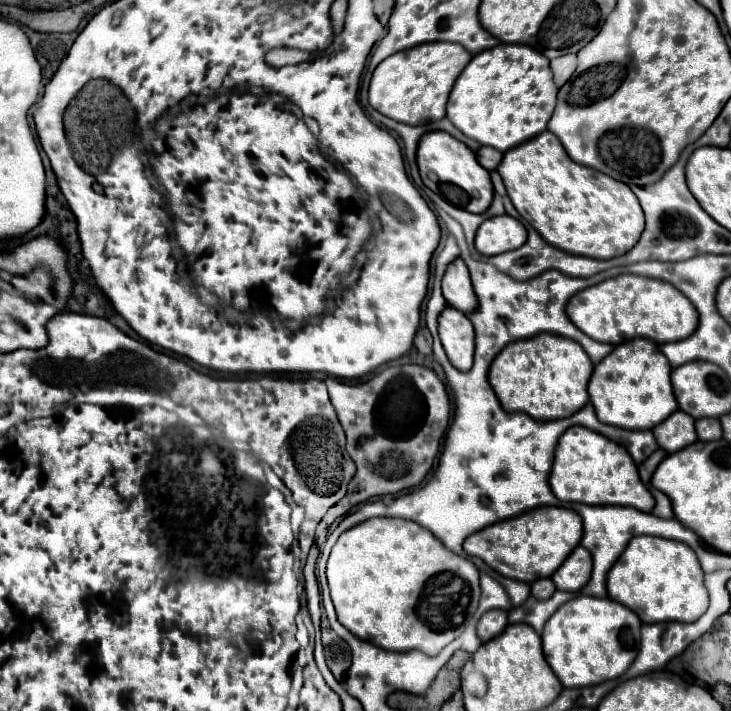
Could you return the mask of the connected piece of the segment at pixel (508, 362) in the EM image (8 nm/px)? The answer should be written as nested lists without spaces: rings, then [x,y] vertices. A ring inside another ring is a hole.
[[[542,332],[534,338],[508,344],[492,362],[488,380],[506,412],[524,412],[536,420],[568,418],[588,402],[588,380],[592,376],[592,360],[566,336]]]

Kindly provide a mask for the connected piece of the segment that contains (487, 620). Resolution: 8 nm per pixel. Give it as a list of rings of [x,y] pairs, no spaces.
[[[490,610],[478,622],[478,636],[482,642],[498,636],[508,624],[508,616],[504,610]]]

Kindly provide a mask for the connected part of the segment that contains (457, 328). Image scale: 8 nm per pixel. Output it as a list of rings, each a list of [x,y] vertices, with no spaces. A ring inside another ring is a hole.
[[[448,306],[438,318],[438,330],[450,364],[460,372],[468,372],[474,358],[474,328],[468,316]]]

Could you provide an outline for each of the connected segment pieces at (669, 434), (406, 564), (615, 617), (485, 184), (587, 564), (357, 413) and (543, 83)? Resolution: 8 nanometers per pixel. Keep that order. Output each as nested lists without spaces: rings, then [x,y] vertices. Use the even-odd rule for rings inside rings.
[[[676,410],[670,418],[658,424],[652,432],[656,436],[658,446],[664,448],[668,454],[678,452],[680,448],[686,448],[688,444],[694,444],[698,440],[692,416],[680,410]]]
[[[370,518],[366,522],[360,522],[356,524],[354,528],[346,530],[340,534],[340,538],[336,540],[332,552],[330,552],[330,558],[328,558],[328,568],[326,568],[326,574],[328,574],[328,586],[330,586],[330,594],[332,594],[332,602],[334,602],[334,608],[336,608],[336,614],[338,614],[338,620],[344,628],[348,628],[354,636],[358,636],[360,640],[368,640],[384,650],[396,650],[396,652],[406,652],[406,650],[422,650],[424,654],[428,656],[436,656],[446,644],[450,644],[454,638],[458,638],[462,634],[462,630],[466,628],[470,616],[474,616],[476,608],[478,608],[478,598],[480,598],[480,586],[478,586],[478,568],[462,558],[462,556],[456,556],[454,552],[446,550],[442,546],[440,540],[436,540],[432,536],[432,532],[428,532],[426,528],[422,528],[420,524],[412,522],[412,520],[404,520],[404,518]]]
[[[576,596],[562,604],[546,622],[542,650],[566,688],[594,686],[628,670],[640,648],[640,618],[612,598]]]
[[[428,132],[420,138],[418,168],[422,182],[456,208],[468,210],[472,214],[482,214],[492,202],[494,190],[488,170],[480,168],[474,152],[460,140],[452,138],[448,132]]]
[[[578,546],[564,560],[564,564],[552,574],[552,582],[556,584],[558,590],[580,592],[580,588],[590,580],[590,572],[592,572],[592,556],[586,548]]]
[[[390,366],[370,378],[362,384],[346,384],[336,378],[326,378],[330,400],[336,408],[338,420],[346,432],[346,450],[350,458],[356,462],[358,472],[348,484],[346,496],[328,510],[328,514],[322,518],[322,522],[316,528],[316,540],[310,548],[304,576],[308,582],[306,594],[308,594],[308,610],[312,614],[312,620],[320,620],[320,590],[318,582],[310,582],[314,576],[314,564],[318,558],[318,548],[324,544],[330,524],[348,514],[356,504],[382,494],[396,494],[402,490],[408,490],[412,486],[418,486],[425,479],[428,470],[434,464],[434,458],[440,450],[440,440],[448,428],[450,418],[450,400],[446,394],[446,388],[442,380],[424,366]],[[362,436],[366,438],[384,438],[384,446],[376,448],[364,448]]]
[[[498,44],[476,54],[458,76],[448,98],[446,118],[468,138],[506,152],[546,130],[556,94],[546,56],[524,44]]]

